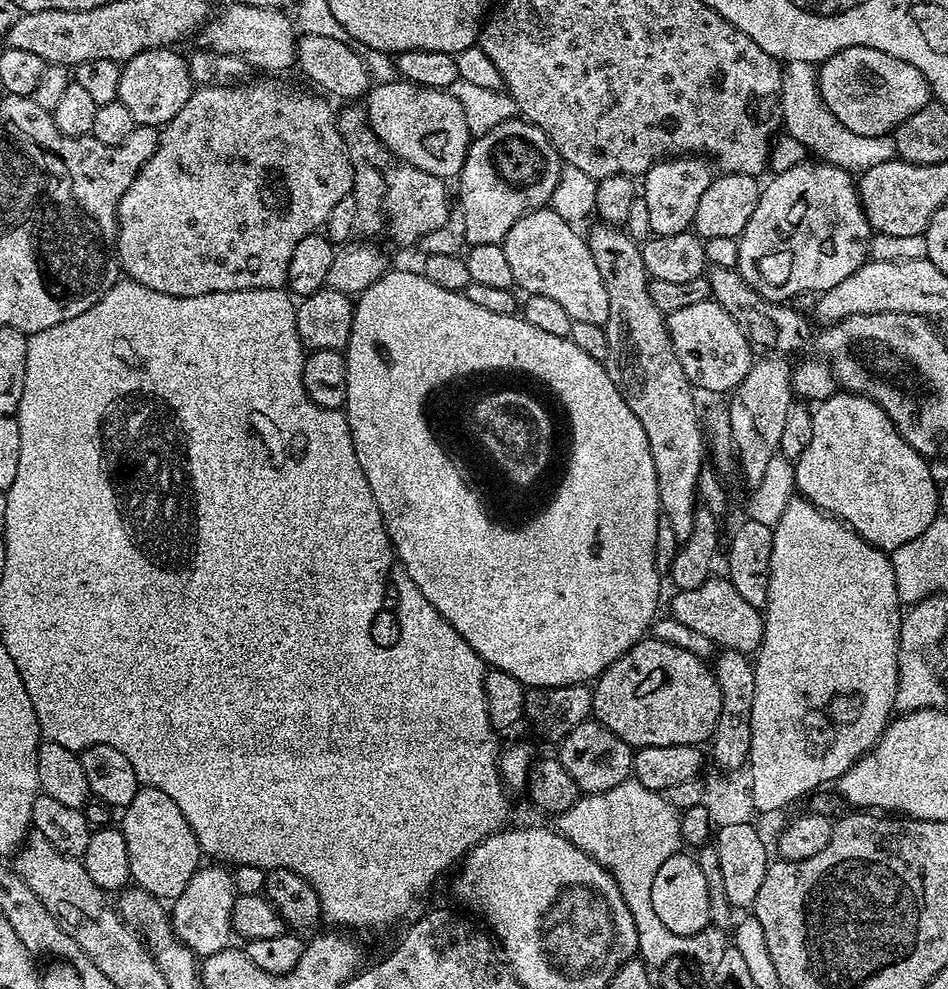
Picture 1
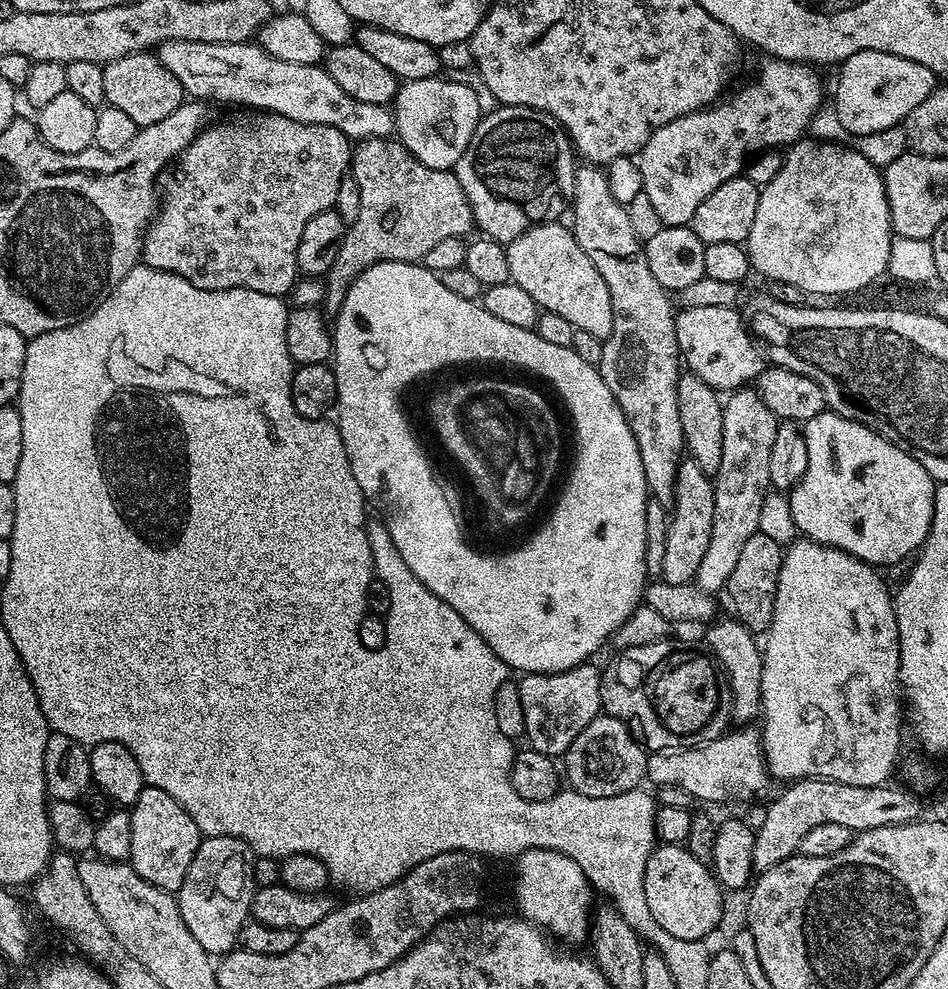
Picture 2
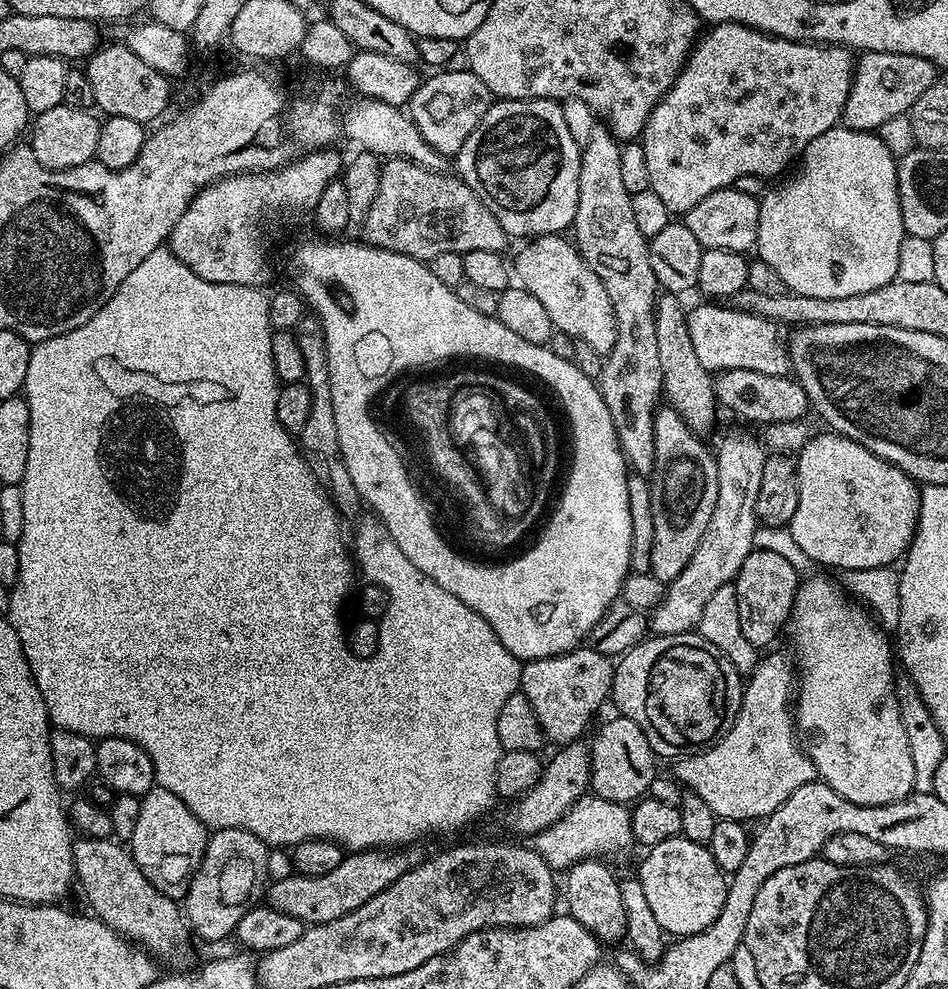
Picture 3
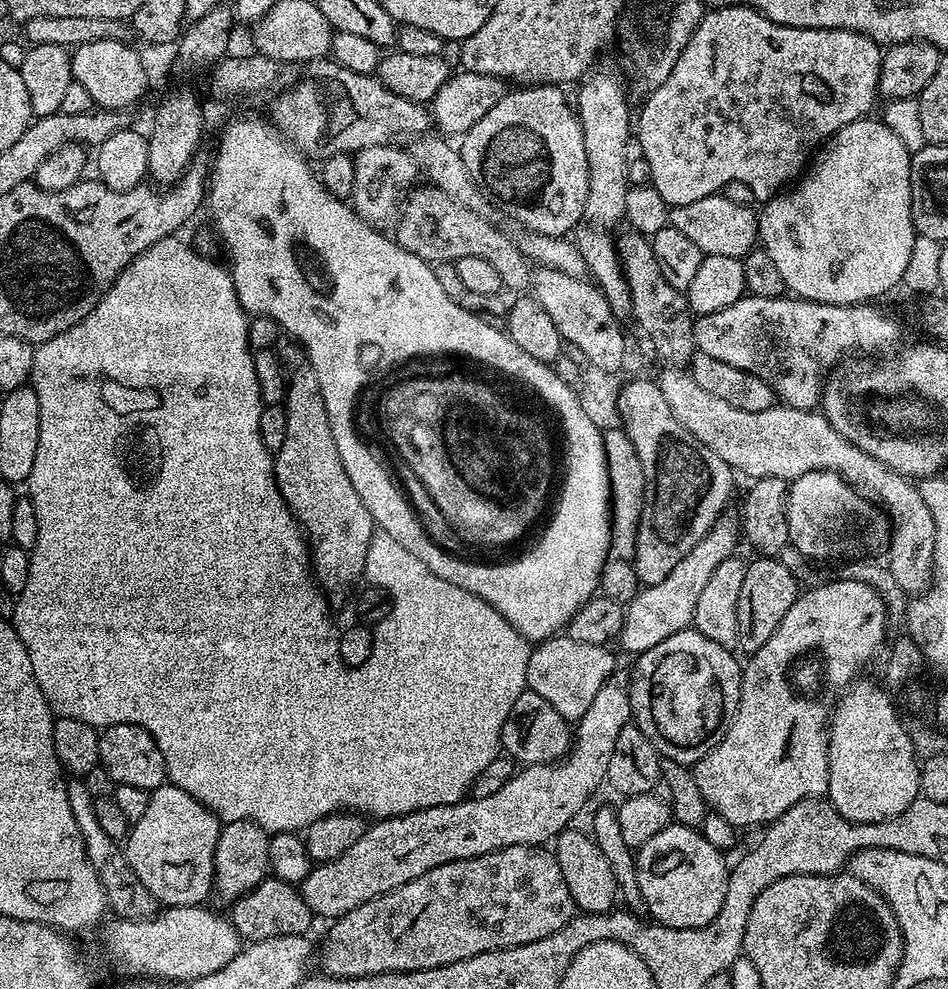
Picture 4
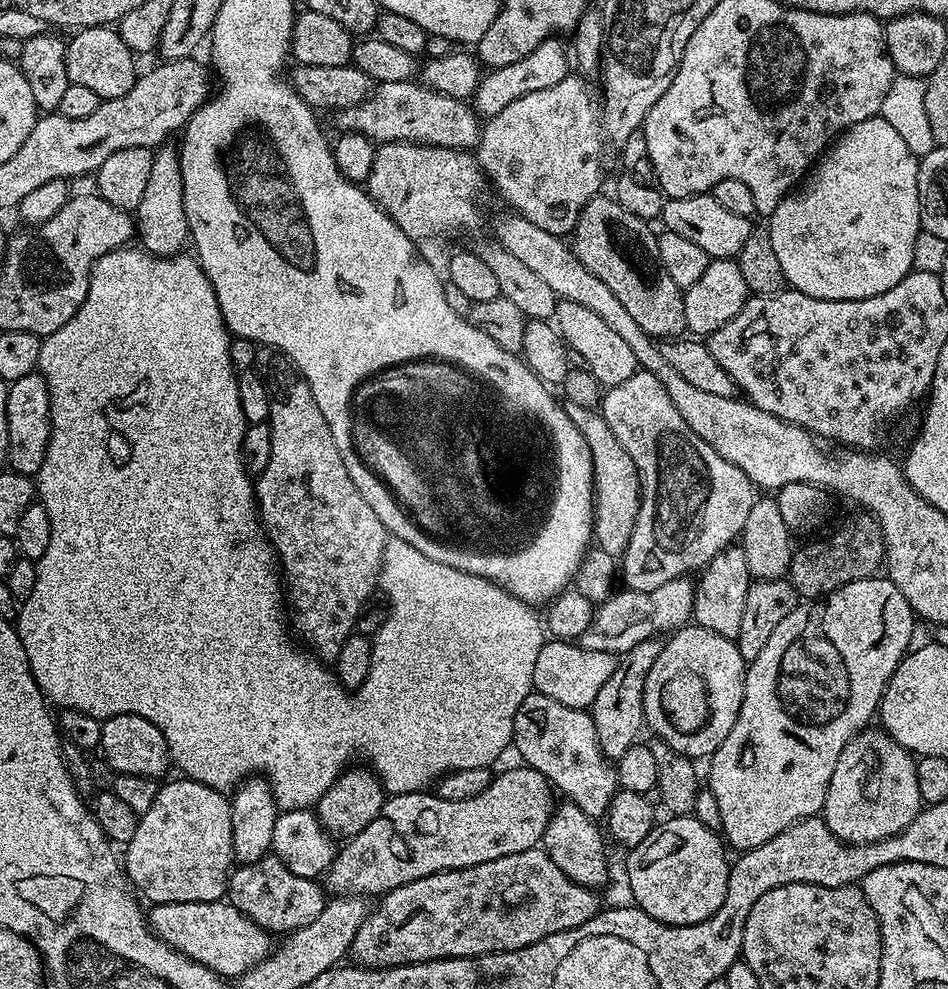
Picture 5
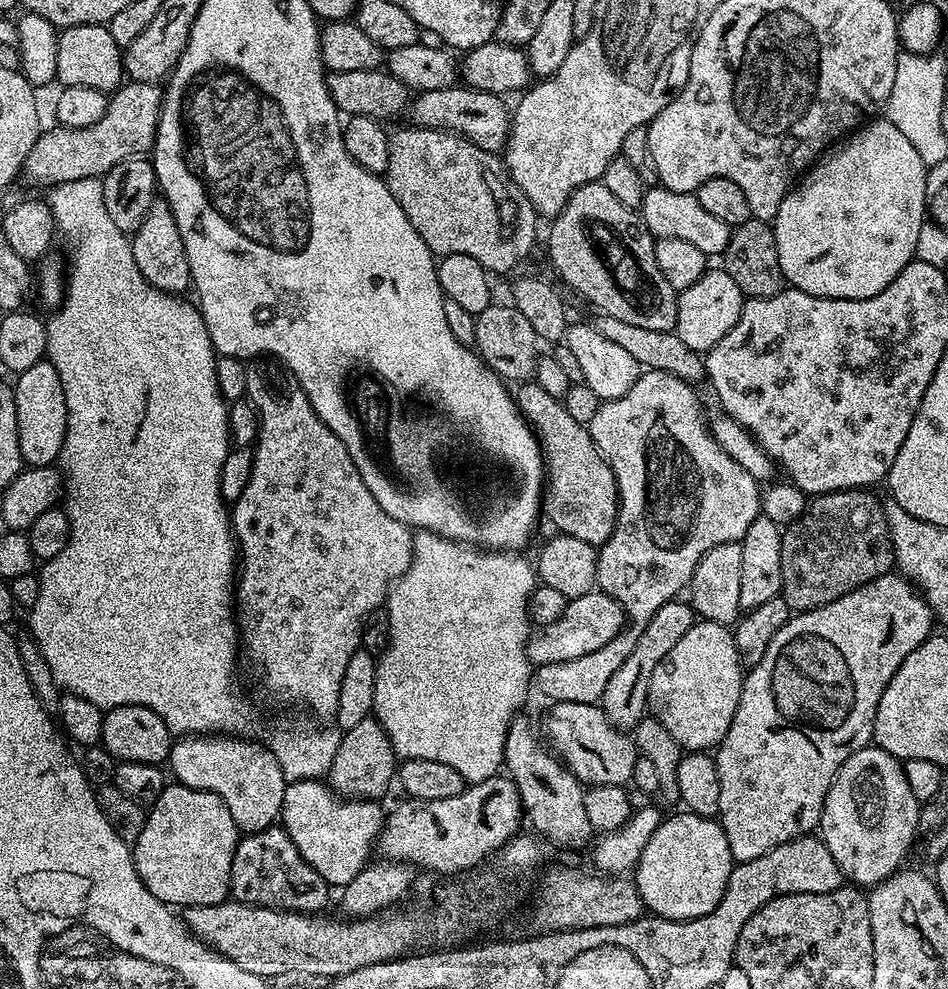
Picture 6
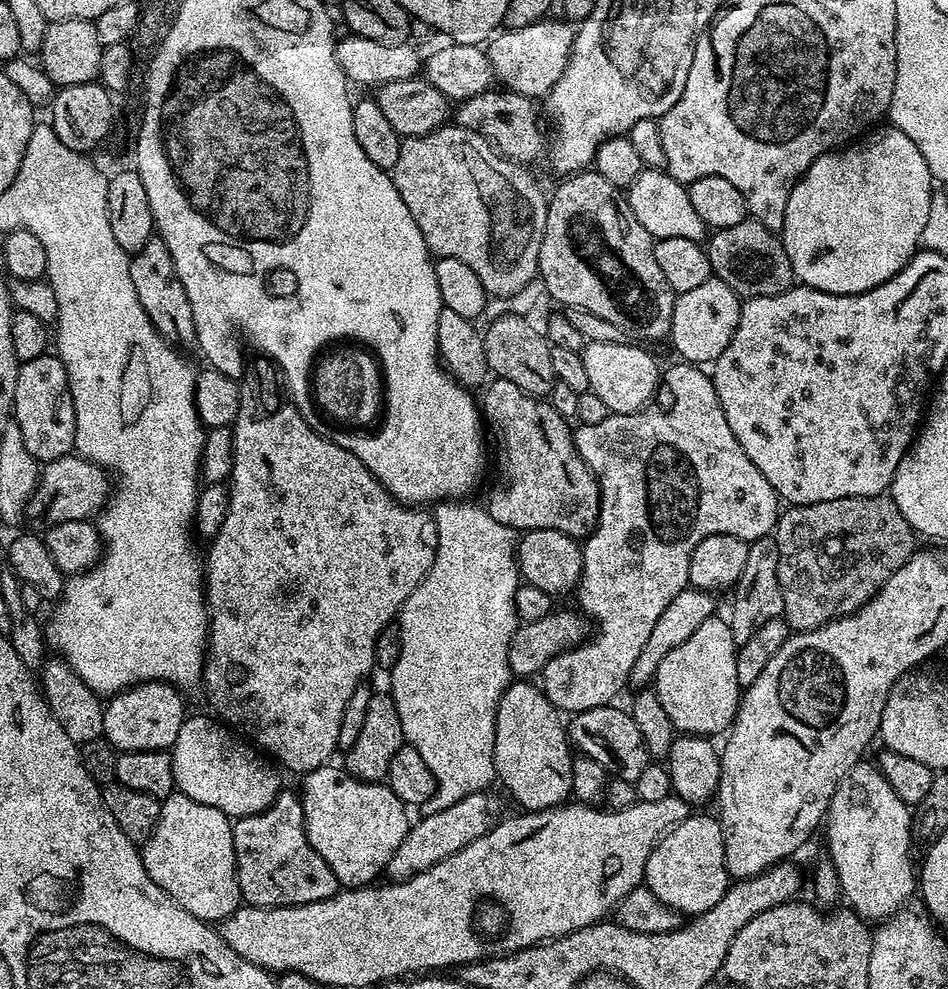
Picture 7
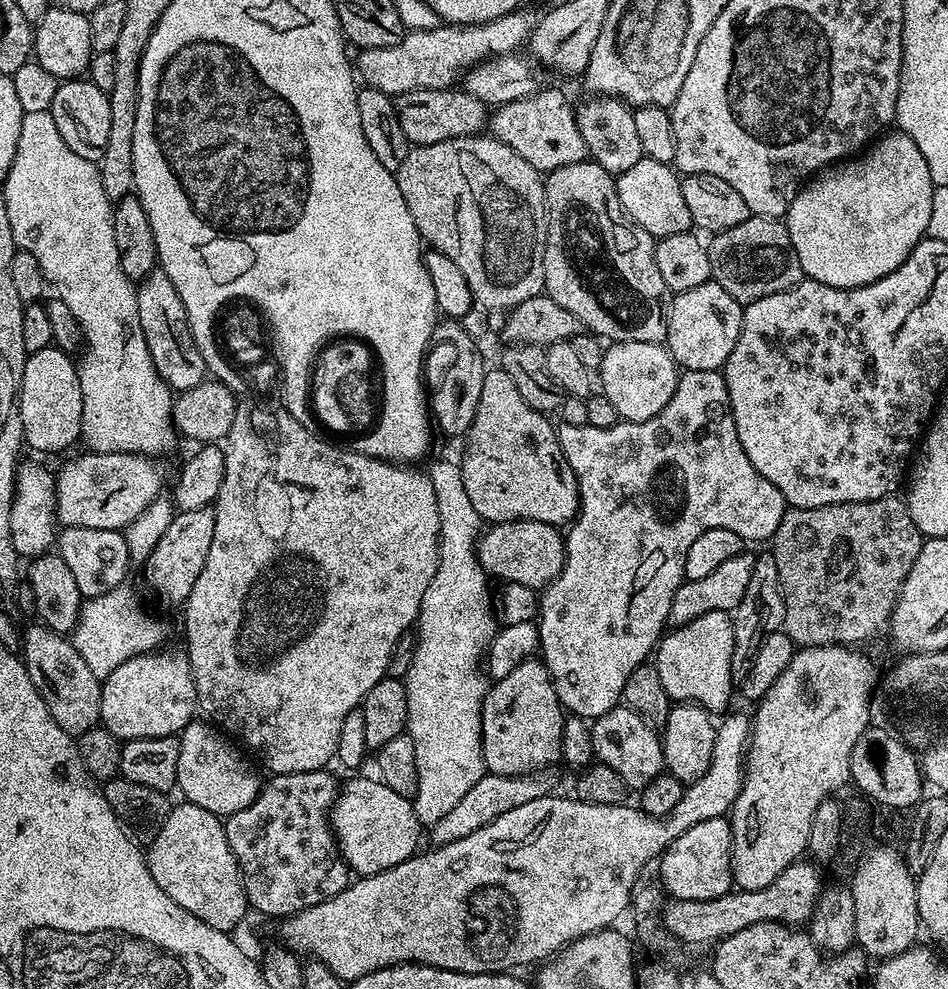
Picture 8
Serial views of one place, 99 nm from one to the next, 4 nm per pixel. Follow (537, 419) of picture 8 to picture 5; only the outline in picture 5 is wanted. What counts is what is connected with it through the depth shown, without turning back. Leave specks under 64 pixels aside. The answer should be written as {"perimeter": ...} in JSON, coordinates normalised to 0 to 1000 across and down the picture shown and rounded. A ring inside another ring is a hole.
{"perimeter":[[[598,410],[599,422],[610,433],[618,451],[624,460],[624,546],[628,553],[639,556],[639,560],[651,564],[657,563],[660,552],[665,552],[665,540],[669,540],[669,528],[673,524],[675,511],[675,480],[673,471],[669,471],[669,463],[660,459],[660,451],[648,443],[648,435],[639,431],[636,420],[628,413]]]}

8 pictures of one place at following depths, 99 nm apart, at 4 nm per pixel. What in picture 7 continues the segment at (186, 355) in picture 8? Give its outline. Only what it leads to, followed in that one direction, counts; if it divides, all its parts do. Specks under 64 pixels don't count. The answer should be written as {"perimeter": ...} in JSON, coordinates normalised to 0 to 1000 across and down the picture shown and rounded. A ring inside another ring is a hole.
{"perimeter":[[[168,241],[156,243],[154,249],[150,249],[150,253],[136,262],[135,268],[137,285],[141,285],[141,297],[146,297],[146,305],[150,305],[150,313],[154,313],[160,329],[187,353],[206,353],[205,313],[200,313],[196,289],[192,289],[192,281],[188,281],[188,273],[184,273],[184,261],[179,261],[175,245]]]}

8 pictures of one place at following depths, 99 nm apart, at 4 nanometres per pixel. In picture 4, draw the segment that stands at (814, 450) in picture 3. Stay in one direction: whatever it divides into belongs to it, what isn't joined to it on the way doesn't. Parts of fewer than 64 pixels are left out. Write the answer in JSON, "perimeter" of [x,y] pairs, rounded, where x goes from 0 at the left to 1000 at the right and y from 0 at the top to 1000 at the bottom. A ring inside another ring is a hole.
{"perimeter":[[[855,477],[834,486],[831,495],[831,549],[853,567],[872,562],[904,561],[906,550],[931,555],[939,545],[939,527],[921,507],[912,505],[883,477]]]}

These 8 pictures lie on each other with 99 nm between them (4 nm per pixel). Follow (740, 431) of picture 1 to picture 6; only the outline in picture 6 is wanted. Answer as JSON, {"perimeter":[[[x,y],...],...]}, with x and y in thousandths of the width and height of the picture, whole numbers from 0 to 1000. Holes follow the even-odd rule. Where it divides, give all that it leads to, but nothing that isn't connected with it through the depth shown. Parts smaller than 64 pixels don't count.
{"perimeter":[[[626,597],[610,605],[599,607],[591,625],[578,632],[566,634],[557,644],[555,661],[558,669],[563,673],[601,669],[605,665],[627,661],[627,657],[635,657],[639,649],[648,646],[653,639],[659,638],[659,635],[658,614],[646,603]]]}

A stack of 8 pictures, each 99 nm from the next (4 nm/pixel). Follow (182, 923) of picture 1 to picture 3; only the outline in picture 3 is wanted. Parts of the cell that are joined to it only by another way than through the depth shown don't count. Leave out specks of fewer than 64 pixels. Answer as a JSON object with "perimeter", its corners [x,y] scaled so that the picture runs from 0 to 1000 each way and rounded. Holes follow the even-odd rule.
{"perimeter":[[[232,837],[220,844],[213,872],[198,894],[192,916],[195,929],[206,945],[228,952],[238,947],[242,949],[248,943],[255,925],[280,899],[283,858],[284,854],[258,837]]]}

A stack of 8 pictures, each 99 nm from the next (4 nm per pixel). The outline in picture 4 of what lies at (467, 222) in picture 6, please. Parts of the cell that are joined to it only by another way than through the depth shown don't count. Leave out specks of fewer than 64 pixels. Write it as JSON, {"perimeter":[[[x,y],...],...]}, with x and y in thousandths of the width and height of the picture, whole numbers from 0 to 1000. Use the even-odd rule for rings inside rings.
{"perimeter":[[[403,146],[386,148],[373,158],[373,192],[369,205],[371,211],[392,231],[412,232],[424,218],[424,195],[440,185],[441,171],[435,163],[434,153],[421,154],[420,151]]]}

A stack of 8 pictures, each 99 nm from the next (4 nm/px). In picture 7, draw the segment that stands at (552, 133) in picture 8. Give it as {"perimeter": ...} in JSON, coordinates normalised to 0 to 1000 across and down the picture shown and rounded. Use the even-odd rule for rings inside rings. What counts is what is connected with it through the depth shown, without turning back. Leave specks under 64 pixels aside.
{"perimeter":[[[516,91],[508,95],[500,95],[500,99],[484,102],[479,109],[480,124],[486,125],[492,131],[500,131],[500,135],[513,140],[528,158],[543,162],[550,168],[560,167],[560,162],[565,162],[569,158],[573,159],[576,154],[576,133],[574,138],[573,131],[570,130],[570,117],[561,106],[564,105],[562,98],[535,91],[523,92]]]}

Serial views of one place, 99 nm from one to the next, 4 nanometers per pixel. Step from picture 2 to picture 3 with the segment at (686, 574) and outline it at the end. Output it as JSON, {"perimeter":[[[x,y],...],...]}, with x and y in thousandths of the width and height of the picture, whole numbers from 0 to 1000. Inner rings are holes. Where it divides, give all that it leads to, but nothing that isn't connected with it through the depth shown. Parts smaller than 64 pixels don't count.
{"perimeter":[[[704,411],[693,412],[690,423],[690,471],[686,482],[686,512],[690,512],[690,552],[686,560],[686,572],[688,582],[703,593],[715,584],[719,576],[724,576],[724,568],[728,568],[732,556],[736,556],[741,540],[745,540],[749,520],[753,520],[753,508],[757,508],[755,462],[752,454],[747,454],[738,445],[742,444],[726,434],[712,415]]]}

